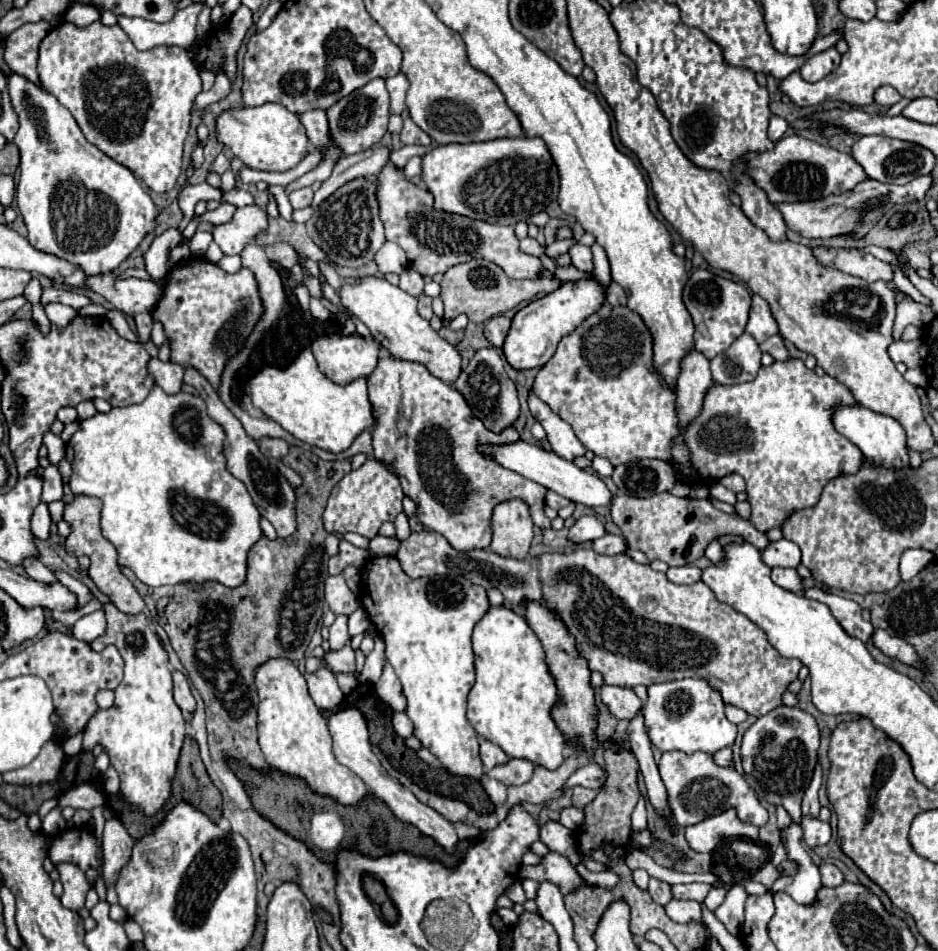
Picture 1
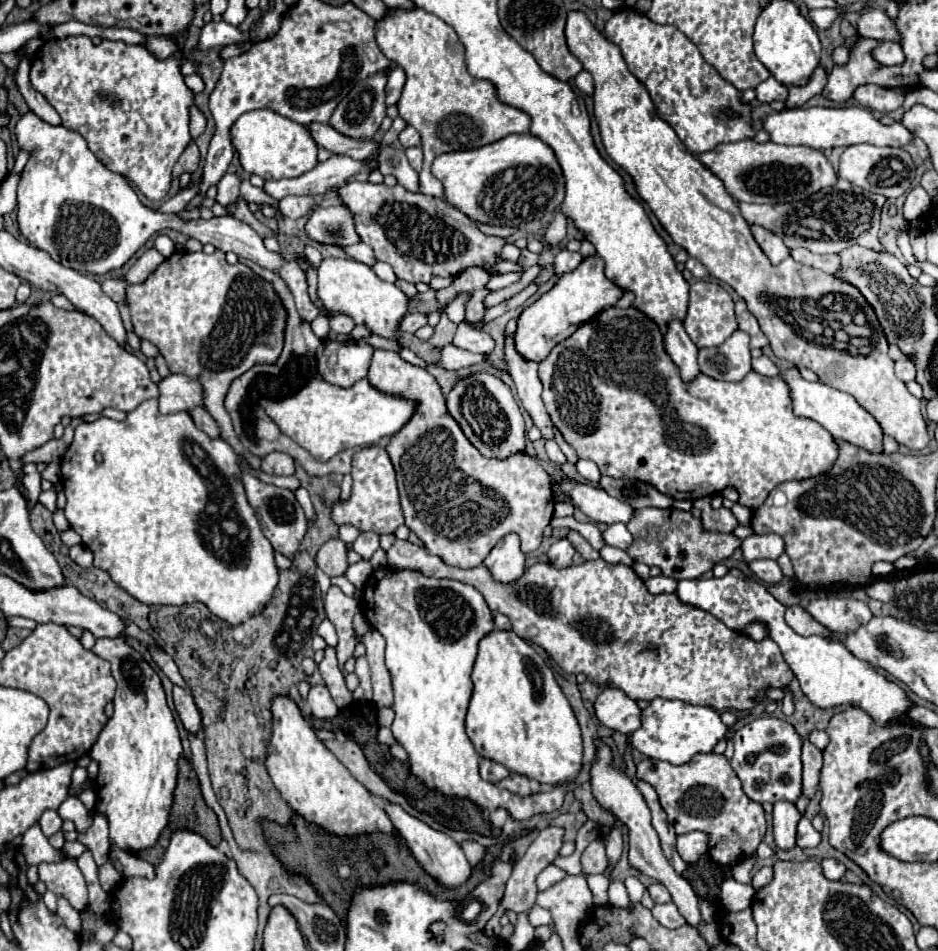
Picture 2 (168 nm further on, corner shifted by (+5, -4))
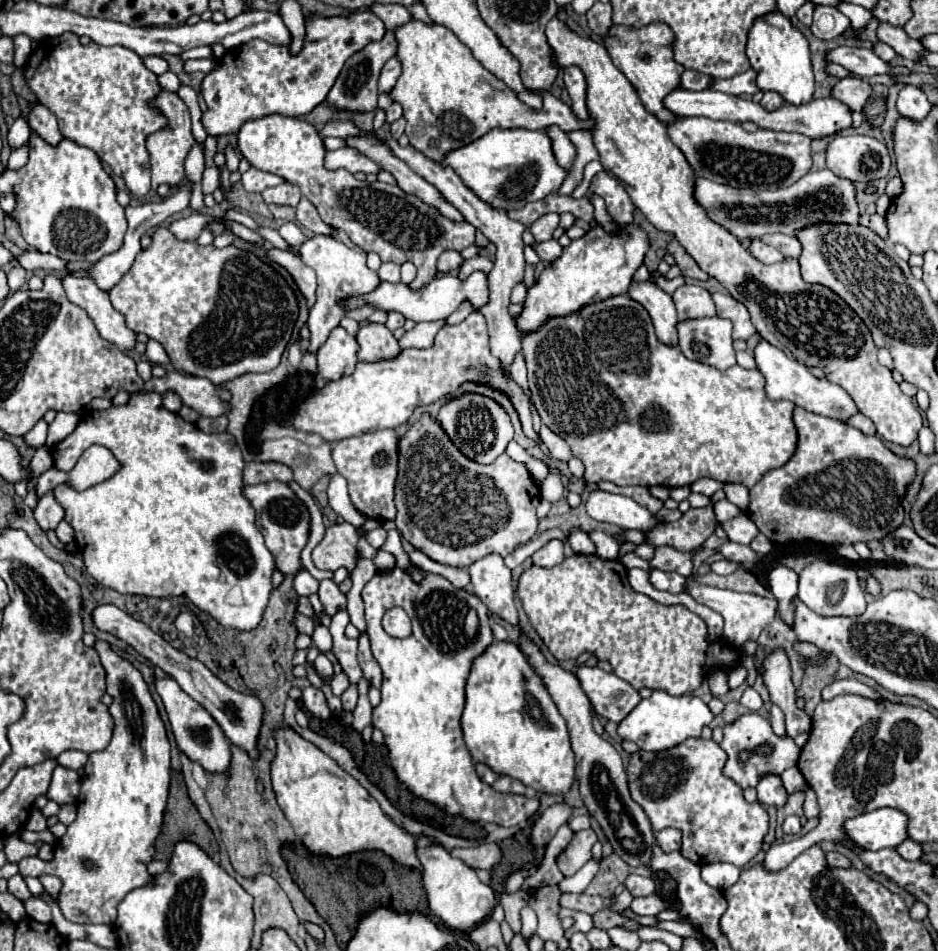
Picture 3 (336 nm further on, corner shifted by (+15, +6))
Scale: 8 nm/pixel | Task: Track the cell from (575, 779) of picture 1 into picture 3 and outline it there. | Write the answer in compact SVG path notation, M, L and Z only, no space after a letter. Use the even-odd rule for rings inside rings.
M401 569L375 573L375 577L363 587L361 597L365 603L365 619L367 619L367 635L371 641L371 653L379 663L379 667L383 669L381 703L373 707L373 727L381 729L381 733L385 735L389 759L399 781L405 783L415 797L445 809L449 815L461 815L467 821L485 821L501 827L515 827L519 823L525 823L531 815L537 813L539 799L527 799L527 797L517 797L509 793L503 795L493 791L487 783L483 783L475 775L475 763L465 747L463 733L461 733L461 715L465 707L465 683L467 683L473 659L485 653L487 647L493 643L489 615L481 599L469 591L455 589L447 579L433 573L425 573L425 579L421 583L413 583L409 575ZM391 607L401 607L411 617L413 621L411 637L393 639L391 635L385 633L381 625L381 617ZM469 609L475 609L479 617L479 625L473 635L467 635L465 631L465 617Z

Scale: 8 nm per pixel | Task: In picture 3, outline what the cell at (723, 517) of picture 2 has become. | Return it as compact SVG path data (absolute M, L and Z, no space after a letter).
M713 507L703 509L689 509L679 521L675 523L661 523L653 533L647 533L645 541L659 547L669 545L677 551L695 551L703 545L703 541L715 531L717 519Z

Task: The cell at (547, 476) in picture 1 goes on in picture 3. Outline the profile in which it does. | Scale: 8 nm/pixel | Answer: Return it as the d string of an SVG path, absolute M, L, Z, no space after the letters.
M595 491L585 503L587 513L595 521L613 523L621 529L639 529L643 533L657 527L657 517L645 507L637 505L633 499L623 495L613 495L605 491Z

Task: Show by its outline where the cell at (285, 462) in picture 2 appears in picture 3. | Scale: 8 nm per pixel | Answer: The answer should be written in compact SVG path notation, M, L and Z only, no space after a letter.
M247 463L243 471L245 485L259 485L269 481L283 481L289 483L293 479L293 473L287 465L277 463Z

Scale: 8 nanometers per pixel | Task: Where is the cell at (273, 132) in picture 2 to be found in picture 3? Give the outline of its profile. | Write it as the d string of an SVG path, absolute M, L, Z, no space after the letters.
M275 113L275 115L247 121L239 131L237 145L239 145L241 155L253 167L257 167L261 171L275 173L275 175L283 177L285 181L299 185L303 197L307 197L315 205L323 223L327 223L329 227L333 227L335 231L341 229L353 243L357 243L365 251L375 251L381 257L381 261L393 261L397 265L411 261L417 267L417 277L413 281L413 289L417 289L417 285L425 285L425 281L431 281L437 275L435 263L443 251L447 251L447 249L463 251L465 247L475 243L475 227L473 225L469 225L467 221L455 223L455 221L449 221L447 217L441 217L441 213L437 213L437 209L425 205L419 197L401 191L397 185L387 185L387 183L379 183L379 181L375 181L375 183L359 181L347 169L337 169L337 171L325 169L323 139L321 139L319 131L303 119Z

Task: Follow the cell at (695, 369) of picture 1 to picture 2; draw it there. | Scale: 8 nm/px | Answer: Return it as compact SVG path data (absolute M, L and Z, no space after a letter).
M673 321L669 325L669 331L665 335L665 349L671 357L671 361L677 365L683 381L689 383L699 375L697 347L695 347L695 343L691 343L681 321Z

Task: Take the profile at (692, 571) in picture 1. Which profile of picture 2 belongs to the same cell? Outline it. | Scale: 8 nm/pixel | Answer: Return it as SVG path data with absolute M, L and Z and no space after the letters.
M659 575L659 577L647 579L645 585L647 585L647 589L649 589L653 595L659 595L659 593L673 593L673 589L677 589L677 579Z

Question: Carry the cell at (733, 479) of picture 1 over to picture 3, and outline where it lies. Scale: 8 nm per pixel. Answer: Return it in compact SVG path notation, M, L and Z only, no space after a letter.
M727 483L727 485L723 487L723 491L725 491L725 495L727 495L727 499L729 499L731 503L735 503L739 509L747 511L747 503L749 503L749 489L747 489L745 485Z

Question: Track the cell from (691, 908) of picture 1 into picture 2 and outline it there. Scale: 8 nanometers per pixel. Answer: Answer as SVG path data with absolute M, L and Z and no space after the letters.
M663 903L663 905L655 905L651 909L653 917L667 929L677 929L681 925L685 925L687 921L683 919L683 915L679 915L679 909L673 903Z

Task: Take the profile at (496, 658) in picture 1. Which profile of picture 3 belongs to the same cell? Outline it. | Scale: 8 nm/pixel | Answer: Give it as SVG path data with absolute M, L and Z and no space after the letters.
M495 641L481 657L477 657L477 661L473 661L473 669L467 679L467 701L461 727L465 745L475 763L487 765L497 775L509 775L511 779L533 787L537 793L563 795L571 789L575 781L575 755L571 751L565 719L557 713L557 705L553 705L553 699L545 693L545 687L537 681L537 675L529 669L525 655L515 643Z

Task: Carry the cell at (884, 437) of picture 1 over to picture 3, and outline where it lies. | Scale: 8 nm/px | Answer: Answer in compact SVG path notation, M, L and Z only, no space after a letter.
M759 339L757 347L755 347L755 363L757 363L757 369L761 371L761 375L765 377L765 393L769 399L775 399L775 401L787 399L811 413L831 417L831 419L841 419L841 421L857 413L853 399L839 385L833 385L827 379L813 377L805 365L801 365L795 359L789 359L781 349L773 347L765 339Z

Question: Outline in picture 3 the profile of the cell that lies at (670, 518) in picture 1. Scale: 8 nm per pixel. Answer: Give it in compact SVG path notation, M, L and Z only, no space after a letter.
M657 547L655 557L651 559L651 567L661 569L661 571L677 571L679 575L689 577L693 571L691 553L681 553L669 547Z

